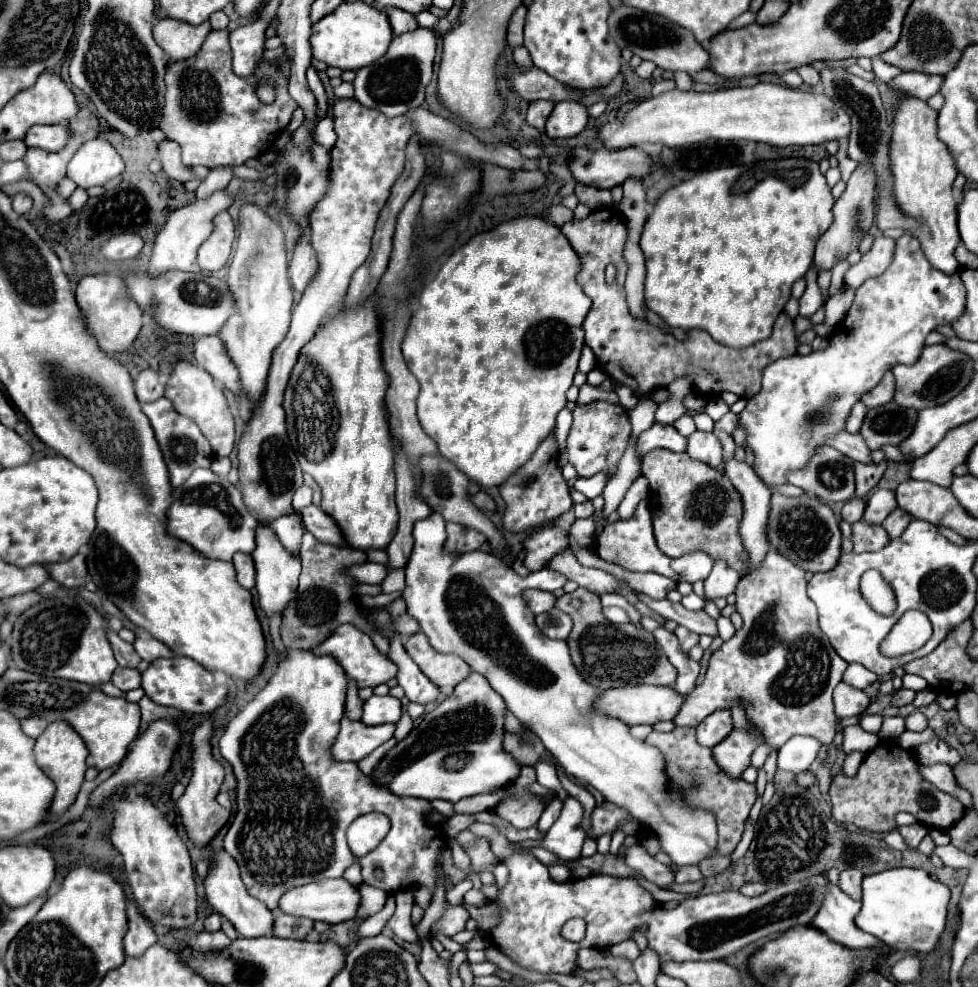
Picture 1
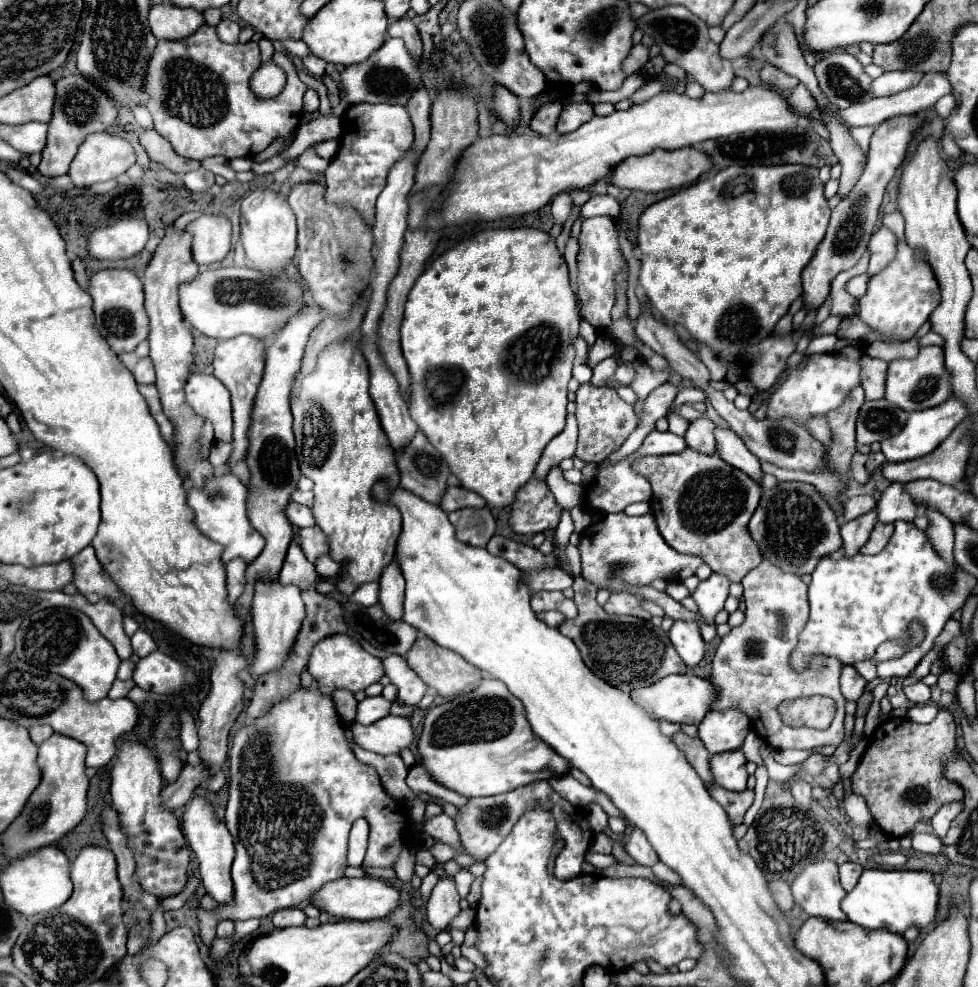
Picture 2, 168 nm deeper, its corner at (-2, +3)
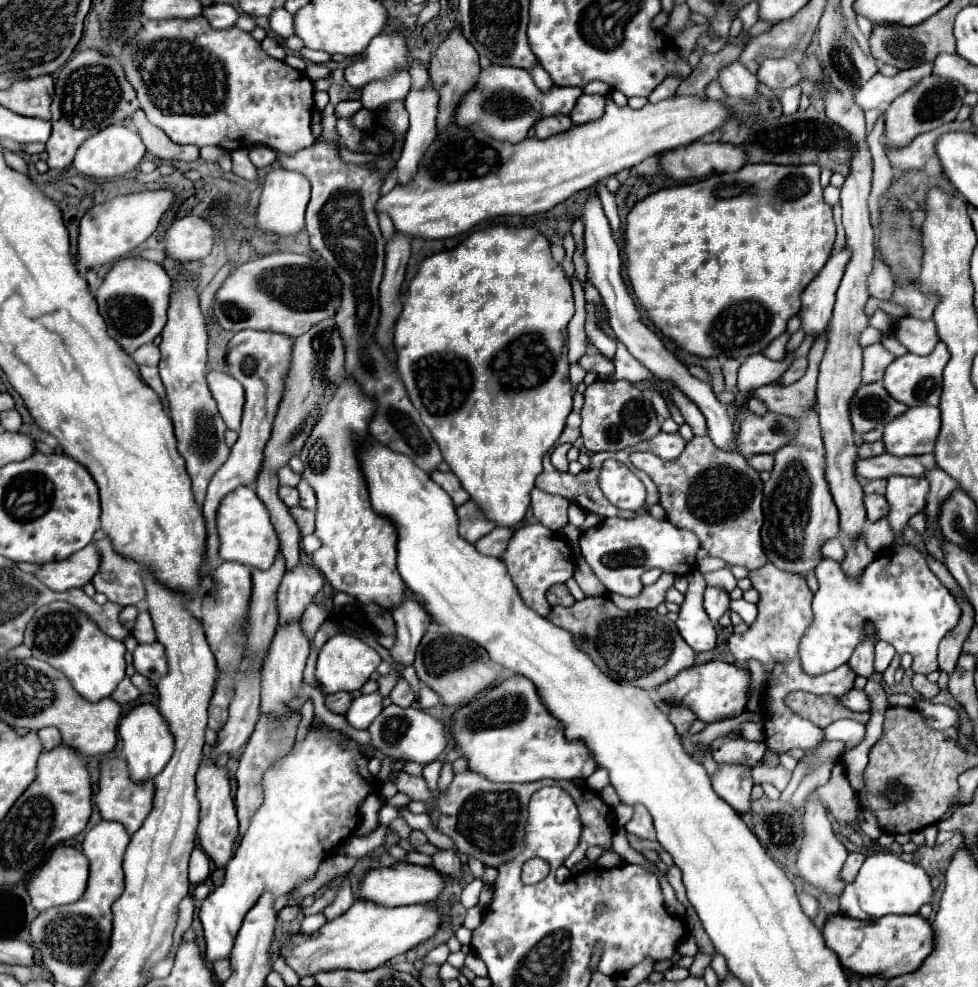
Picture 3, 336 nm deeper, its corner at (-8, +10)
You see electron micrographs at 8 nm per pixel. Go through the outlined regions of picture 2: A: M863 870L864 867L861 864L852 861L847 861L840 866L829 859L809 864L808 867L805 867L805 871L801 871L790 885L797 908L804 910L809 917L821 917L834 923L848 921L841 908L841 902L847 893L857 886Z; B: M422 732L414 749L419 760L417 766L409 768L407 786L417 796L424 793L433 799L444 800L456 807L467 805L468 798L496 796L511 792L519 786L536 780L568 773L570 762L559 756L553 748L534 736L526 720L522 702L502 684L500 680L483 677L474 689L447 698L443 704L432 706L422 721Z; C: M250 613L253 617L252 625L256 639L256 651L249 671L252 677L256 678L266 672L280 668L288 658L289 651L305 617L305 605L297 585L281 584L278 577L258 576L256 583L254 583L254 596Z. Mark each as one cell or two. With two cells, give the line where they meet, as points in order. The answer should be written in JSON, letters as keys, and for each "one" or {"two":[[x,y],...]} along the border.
{"A":{"two":[[838,866],[839,883],[847,892]]},"B":{"two":[[418,765],[434,781],[456,791],[467,799]]},"C":"one"}

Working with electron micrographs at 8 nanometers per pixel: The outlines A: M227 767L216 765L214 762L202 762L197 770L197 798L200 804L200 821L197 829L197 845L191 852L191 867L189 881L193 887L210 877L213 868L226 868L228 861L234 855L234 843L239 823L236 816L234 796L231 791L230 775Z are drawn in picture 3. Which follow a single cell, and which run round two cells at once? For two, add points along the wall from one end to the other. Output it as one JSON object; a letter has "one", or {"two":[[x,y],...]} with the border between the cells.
{"A":{"two":[[197,845],[208,856],[213,867]]}}

